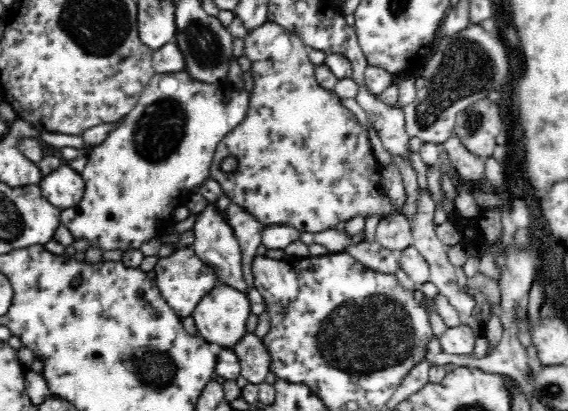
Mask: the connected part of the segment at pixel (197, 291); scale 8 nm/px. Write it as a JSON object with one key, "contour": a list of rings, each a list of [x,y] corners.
{"contour":[[[190,247],[177,248],[169,256],[159,258],[152,275],[165,303],[181,318],[190,316],[199,298],[215,284],[221,283]]]}

